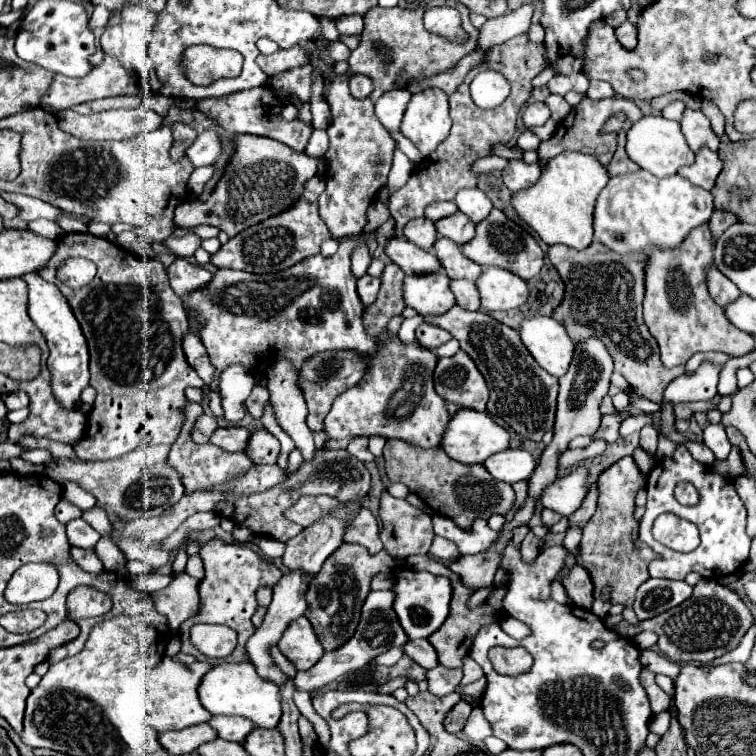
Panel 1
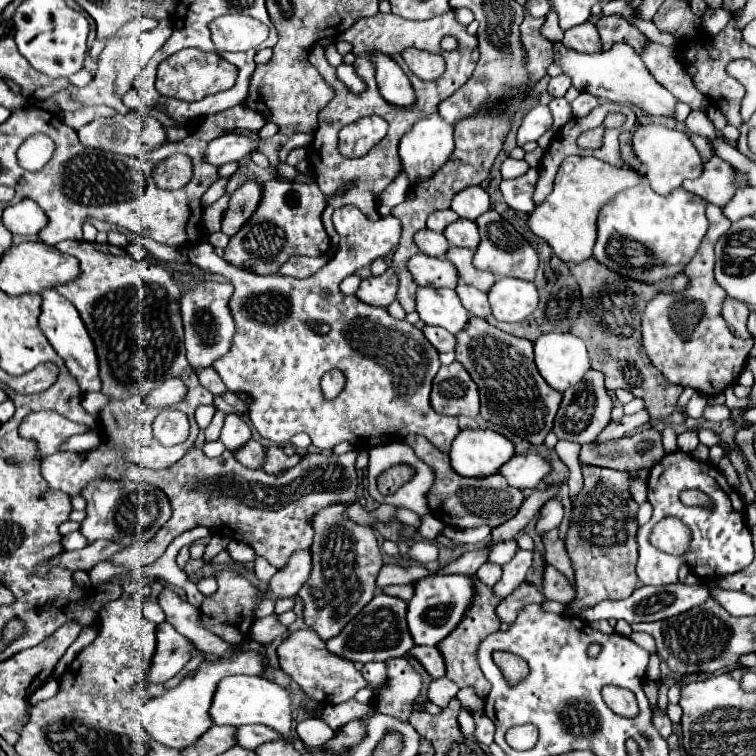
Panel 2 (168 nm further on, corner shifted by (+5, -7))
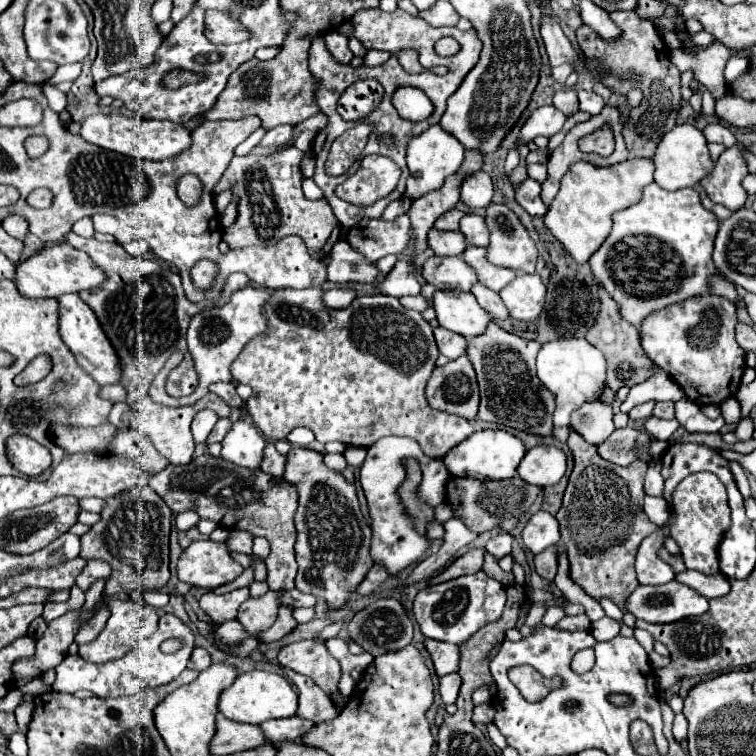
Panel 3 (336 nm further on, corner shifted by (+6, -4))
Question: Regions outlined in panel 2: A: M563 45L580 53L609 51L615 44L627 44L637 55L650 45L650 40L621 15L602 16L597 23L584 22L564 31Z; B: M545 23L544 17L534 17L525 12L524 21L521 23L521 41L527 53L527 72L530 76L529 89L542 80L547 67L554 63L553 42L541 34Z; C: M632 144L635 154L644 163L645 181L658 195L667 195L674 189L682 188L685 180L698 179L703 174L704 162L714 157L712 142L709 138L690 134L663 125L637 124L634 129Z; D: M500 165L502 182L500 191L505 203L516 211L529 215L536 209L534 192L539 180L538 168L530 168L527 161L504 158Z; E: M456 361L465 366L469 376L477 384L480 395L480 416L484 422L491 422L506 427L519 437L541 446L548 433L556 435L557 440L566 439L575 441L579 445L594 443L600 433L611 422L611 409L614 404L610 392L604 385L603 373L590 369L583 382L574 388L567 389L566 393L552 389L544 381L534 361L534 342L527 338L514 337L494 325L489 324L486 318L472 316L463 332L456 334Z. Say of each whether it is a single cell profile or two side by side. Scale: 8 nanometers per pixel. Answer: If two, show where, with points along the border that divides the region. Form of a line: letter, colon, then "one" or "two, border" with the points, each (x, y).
A: two, border (594, 24), (593, 26), (598, 33), (601, 51)
B: one
C: two, border (689, 133), (690, 141), (704, 161)
D: two, border (529, 167), (519, 176), (502, 178)
E: two, border (562, 393), (553, 419), (552, 431)

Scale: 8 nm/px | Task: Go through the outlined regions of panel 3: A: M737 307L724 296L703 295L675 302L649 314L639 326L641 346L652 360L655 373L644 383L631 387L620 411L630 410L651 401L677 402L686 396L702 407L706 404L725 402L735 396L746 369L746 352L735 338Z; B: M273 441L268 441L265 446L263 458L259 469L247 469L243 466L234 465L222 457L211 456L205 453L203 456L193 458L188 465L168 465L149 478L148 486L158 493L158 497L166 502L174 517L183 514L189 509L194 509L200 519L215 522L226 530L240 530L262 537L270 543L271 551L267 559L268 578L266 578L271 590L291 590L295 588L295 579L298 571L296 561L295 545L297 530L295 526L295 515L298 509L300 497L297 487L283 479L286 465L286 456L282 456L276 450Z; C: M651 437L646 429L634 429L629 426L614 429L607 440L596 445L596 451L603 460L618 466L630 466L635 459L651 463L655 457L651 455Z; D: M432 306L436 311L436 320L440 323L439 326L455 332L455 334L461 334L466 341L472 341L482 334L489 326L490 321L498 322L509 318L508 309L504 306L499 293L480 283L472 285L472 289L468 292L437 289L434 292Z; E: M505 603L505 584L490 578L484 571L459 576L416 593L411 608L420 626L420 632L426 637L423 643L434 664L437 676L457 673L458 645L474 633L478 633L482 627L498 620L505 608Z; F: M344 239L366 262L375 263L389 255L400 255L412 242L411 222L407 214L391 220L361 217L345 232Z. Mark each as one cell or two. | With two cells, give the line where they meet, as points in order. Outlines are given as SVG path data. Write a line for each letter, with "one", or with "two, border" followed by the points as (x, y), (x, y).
A: two, border (655, 367), (659, 366), (664, 370), (681, 387), (685, 395)
B: two, border (258, 469), (261, 469), (270, 476), (282, 479)
C: one
D: two, border (469, 290), (477, 303), (493, 320)
E: two, border (426, 639), (440, 639), (457, 645)
F: one

